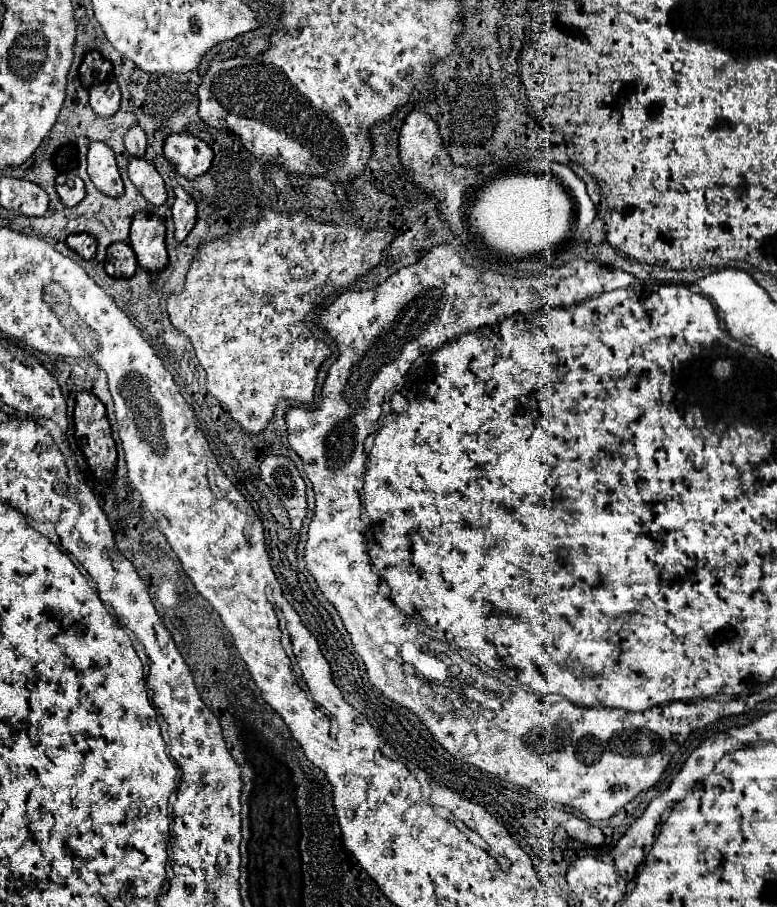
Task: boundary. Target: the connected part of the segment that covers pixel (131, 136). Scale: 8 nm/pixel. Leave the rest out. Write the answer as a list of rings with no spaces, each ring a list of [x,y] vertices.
[[[135,125],[127,131],[125,135],[125,149],[129,155],[133,157],[143,157],[145,155],[145,147],[147,147],[147,139],[145,139],[145,131]]]

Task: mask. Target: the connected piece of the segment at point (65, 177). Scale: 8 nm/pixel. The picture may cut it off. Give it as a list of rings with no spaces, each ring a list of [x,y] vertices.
[[[61,173],[57,177],[57,193],[61,197],[61,203],[67,207],[77,205],[85,197],[85,183],[75,173]]]

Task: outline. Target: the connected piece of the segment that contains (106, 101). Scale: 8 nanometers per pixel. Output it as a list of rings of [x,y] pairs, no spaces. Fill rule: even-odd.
[[[111,81],[111,83],[91,87],[89,103],[91,103],[91,109],[99,117],[111,117],[119,109],[119,103],[121,103],[121,91],[119,91],[117,83]]]

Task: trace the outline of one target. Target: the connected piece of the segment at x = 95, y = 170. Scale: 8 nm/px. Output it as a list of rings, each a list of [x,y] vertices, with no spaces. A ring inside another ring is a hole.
[[[105,143],[89,145],[87,163],[89,163],[89,167],[87,167],[89,177],[101,193],[105,193],[109,197],[119,197],[125,191],[123,179],[119,175],[117,163],[115,163],[115,155]]]

